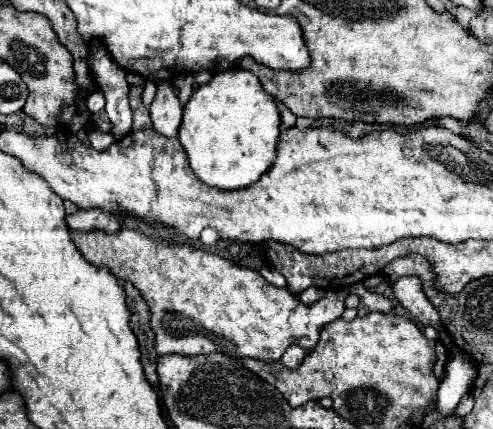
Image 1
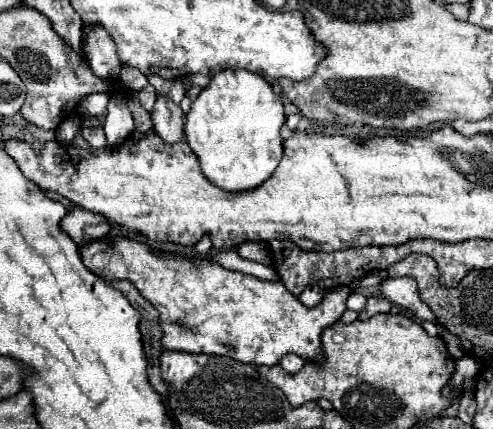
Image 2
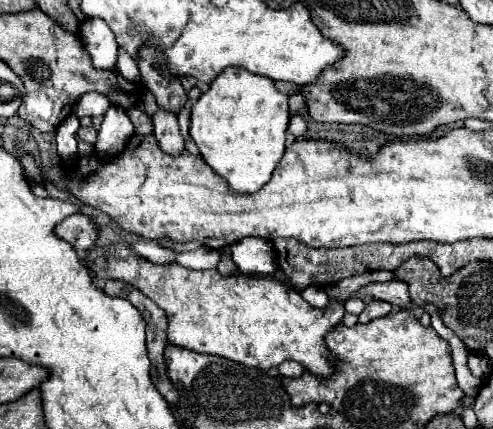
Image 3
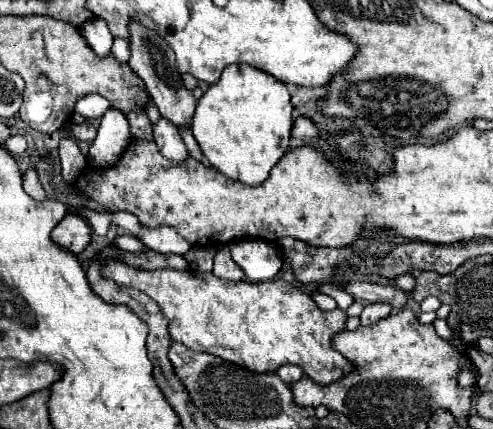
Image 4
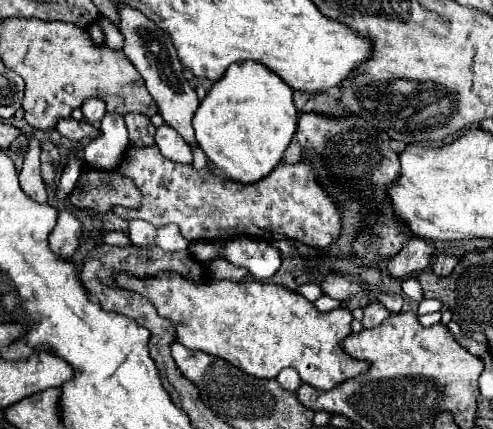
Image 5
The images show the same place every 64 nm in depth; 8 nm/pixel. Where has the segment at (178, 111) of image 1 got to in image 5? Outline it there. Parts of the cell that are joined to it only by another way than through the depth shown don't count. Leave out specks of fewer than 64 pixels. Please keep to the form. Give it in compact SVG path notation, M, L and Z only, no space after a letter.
M162 124L156 130L156 146L166 158L174 162L182 162L182 164L192 162L192 148L178 136L174 128L168 128L168 124Z

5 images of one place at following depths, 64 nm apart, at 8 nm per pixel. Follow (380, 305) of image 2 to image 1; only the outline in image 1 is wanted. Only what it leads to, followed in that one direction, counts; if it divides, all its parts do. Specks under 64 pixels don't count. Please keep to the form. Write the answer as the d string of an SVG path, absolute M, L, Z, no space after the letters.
M360 282L350 286L350 292L360 296L360 306L358 306L358 316L368 316L370 312L390 312L392 310L392 302L382 296L382 294L374 294L368 292Z

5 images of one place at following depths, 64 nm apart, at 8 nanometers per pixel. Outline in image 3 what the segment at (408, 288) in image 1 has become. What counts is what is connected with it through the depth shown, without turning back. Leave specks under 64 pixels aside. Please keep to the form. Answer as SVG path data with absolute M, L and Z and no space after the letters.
M394 280L394 282L384 282L384 284L366 284L360 290L360 296L372 296L376 300L384 300L388 304L400 306L400 308L410 308L412 300L408 296L408 284Z

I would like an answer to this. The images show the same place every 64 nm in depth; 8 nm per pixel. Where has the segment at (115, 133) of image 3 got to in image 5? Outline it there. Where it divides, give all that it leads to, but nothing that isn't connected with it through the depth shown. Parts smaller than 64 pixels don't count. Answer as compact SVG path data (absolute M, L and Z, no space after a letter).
M106 114L102 118L102 122L100 122L100 132L102 132L102 136L98 136L96 140L90 140L86 144L82 158L92 168L98 168L98 170L114 170L114 168L120 166L122 156L124 156L124 152L128 148L128 130L126 130L126 124L124 124L122 116L120 114Z

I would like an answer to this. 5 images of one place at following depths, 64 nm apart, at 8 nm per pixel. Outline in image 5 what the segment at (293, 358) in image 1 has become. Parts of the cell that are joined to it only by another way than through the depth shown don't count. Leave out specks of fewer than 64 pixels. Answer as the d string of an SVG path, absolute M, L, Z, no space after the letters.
M292 368L280 372L276 380L278 380L280 386L282 386L284 390L288 390L288 392L296 392L298 386L300 386L300 376L296 376L296 372L292 372Z

